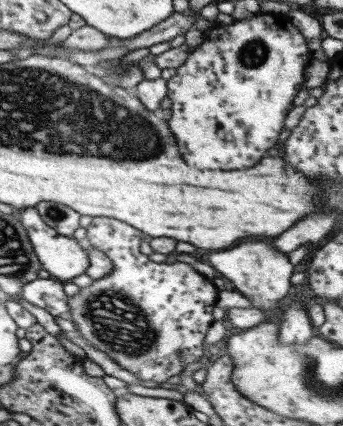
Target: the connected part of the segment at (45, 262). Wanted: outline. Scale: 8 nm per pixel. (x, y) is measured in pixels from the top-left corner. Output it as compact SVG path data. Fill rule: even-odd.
M34 207L25 208L19 217L20 224L26 229L28 240L41 262L42 269L47 270L61 281L70 281L75 276L80 276L86 272L89 265L88 253L78 245L77 240L70 236L58 234L42 220L41 214Z

